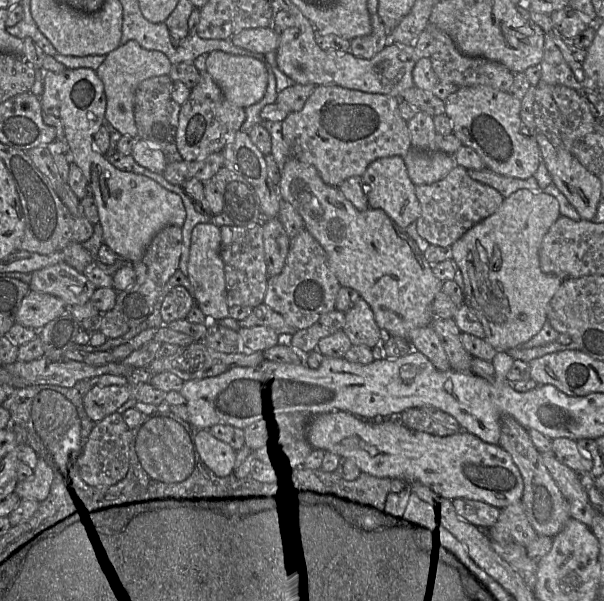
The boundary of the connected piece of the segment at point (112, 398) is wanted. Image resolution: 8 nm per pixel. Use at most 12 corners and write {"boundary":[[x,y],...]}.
{"boundary":[[125,385],[94,386],[83,398],[94,423],[117,412],[133,396]]}

